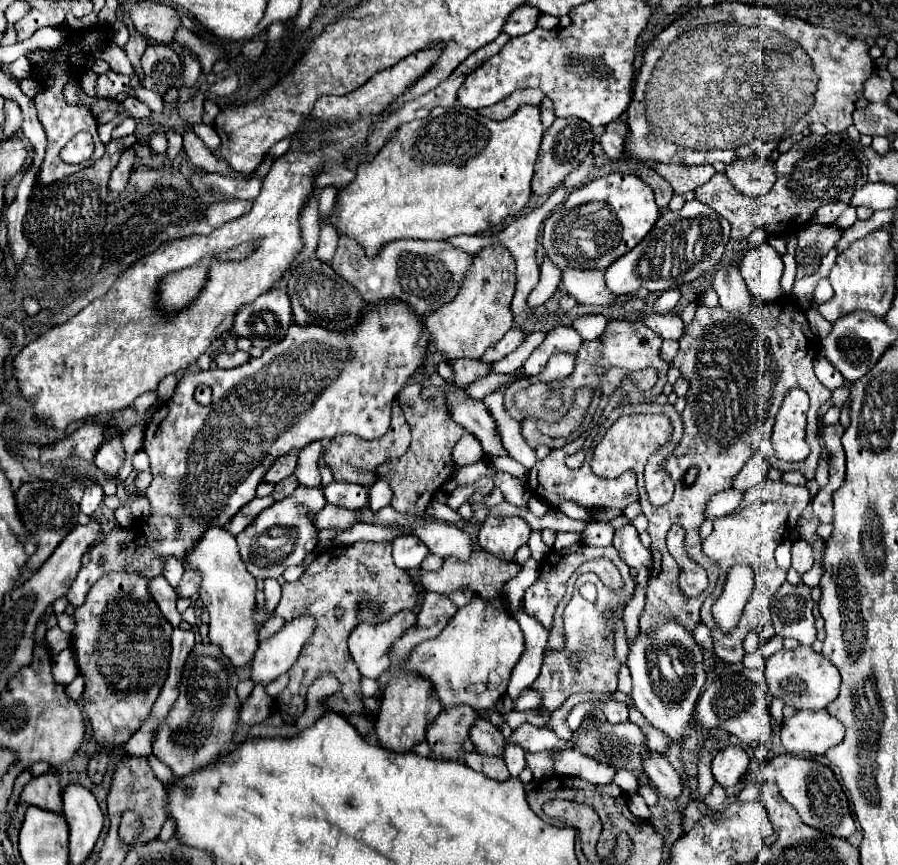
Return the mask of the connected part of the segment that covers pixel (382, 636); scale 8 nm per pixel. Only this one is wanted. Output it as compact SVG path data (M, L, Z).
M400 611L390 621L380 625L360 623L348 639L350 655L364 677L378 679L390 667L390 649L396 639L414 627L416 615L412 611Z

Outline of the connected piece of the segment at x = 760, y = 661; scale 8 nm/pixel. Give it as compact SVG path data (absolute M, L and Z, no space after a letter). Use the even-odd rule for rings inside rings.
M760 641L760 647L758 647L752 655L746 655L746 657L742 659L742 665L744 665L746 669L758 669L758 671L764 673L766 659L764 659L764 655L762 655L762 641Z

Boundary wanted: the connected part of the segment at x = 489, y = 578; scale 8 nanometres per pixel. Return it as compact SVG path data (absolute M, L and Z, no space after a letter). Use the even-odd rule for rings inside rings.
M476 547L468 561L460 561L456 557L446 557L440 571L436 571L436 573L422 571L420 583L426 591L438 591L442 595L448 595L448 593L458 591L458 589L470 589L474 595L480 595L482 599L492 601L492 599L500 597L504 583L508 583L512 577L516 577L520 569L522 569L522 565L518 565L514 561L500 561L494 555L488 555L486 551Z

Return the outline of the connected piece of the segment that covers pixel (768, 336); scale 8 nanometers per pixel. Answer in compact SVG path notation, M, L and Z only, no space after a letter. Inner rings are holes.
M706 305L698 307L692 323L686 327L684 337L680 339L680 351L676 355L676 359L672 361L672 365L676 365L682 373L684 379L688 379L690 391L686 397L686 409L682 411L682 419L684 419L684 439L680 441L680 447L676 447L676 451L672 453L672 457L668 459L668 463L664 463L664 469L672 475L674 479L674 497L668 505L662 507L652 507L648 503L648 497L644 493L644 481L638 481L638 493L640 493L640 505L642 505L642 513L648 517L650 525L648 525L648 533L652 537L652 555L654 555L654 571L652 571L652 579L648 583L648 591L646 591L646 605L644 605L644 613L640 617L639 631L649 634L658 625L664 621L678 621L690 635L694 635L696 625L700 623L700 607L704 603L704 599L714 591L716 585L716 565L708 563L708 559L704 559L704 555L700 555L700 525L706 519L706 503L712 495L730 489L732 481L736 479L738 471L744 467L744 463L748 461L748 457L754 451L762 451L770 465L780 469L780 471L800 471L804 473L806 479L814 479L816 473L816 465L822 453L822 447L818 443L818 419L816 419L816 411L820 409L820 405L824 401L830 399L832 391L828 387L824 387L816 375L814 375L814 367L812 367L812 357L818 353L818 341L814 341L814 335L808 327L808 321L804 317L802 311L776 311L780 305L758 305L756 311L752 311L752 315L744 315L744 319L740 319L740 315L728 315L722 307L716 309L708 309ZM792 387L804 387L806 393L810 395L812 407L810 407L810 447L812 453L802 461L802 463L788 463L788 461L780 461L776 457L776 451L772 447L772 425L774 425L774 417L780 409L780 403L786 395L788 389ZM670 525L682 525L686 535L684 535L684 547L688 557L698 563L706 573L708 573L708 587L702 595L698 597L684 597L678 589L678 565L676 561L670 557L668 549L666 549L666 531L670 529Z

